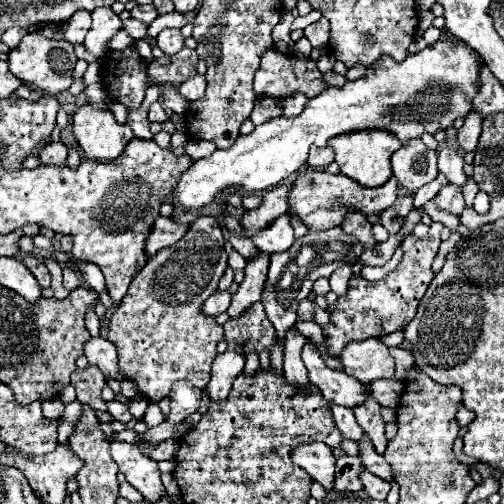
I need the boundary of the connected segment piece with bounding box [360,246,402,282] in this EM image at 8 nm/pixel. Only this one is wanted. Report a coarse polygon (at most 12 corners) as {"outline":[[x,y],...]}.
{"outline":[[402,248],[384,266],[365,265],[360,270],[364,280],[382,280],[400,264]]}

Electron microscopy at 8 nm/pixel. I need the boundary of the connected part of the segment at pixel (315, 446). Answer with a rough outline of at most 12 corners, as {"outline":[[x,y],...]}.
{"outline":[[324,442],[300,444],[294,464],[327,492],[332,490],[336,458]]}

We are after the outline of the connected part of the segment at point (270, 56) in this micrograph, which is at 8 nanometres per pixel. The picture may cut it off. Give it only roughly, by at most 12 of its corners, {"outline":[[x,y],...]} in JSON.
{"outline":[[270,46],[254,78],[258,98],[308,98],[326,88],[312,58]]}

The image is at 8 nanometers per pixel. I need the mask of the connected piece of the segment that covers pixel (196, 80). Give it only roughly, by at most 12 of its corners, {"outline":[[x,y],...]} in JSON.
{"outline":[[196,74],[180,84],[178,92],[188,100],[204,96],[206,80]]}

